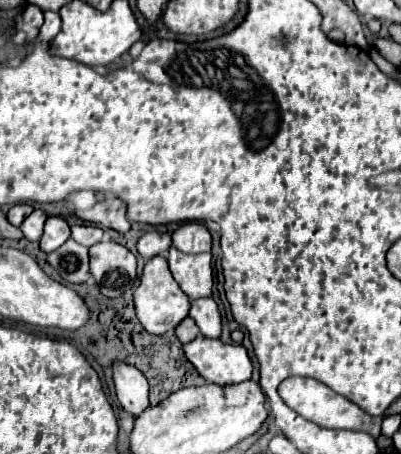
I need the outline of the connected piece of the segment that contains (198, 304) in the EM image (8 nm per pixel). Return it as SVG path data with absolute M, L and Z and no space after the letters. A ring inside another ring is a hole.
M203 297L203 299L193 299L189 317L195 319L197 327L201 329L201 335L217 339L221 335L221 315L217 309L217 303L213 297Z

